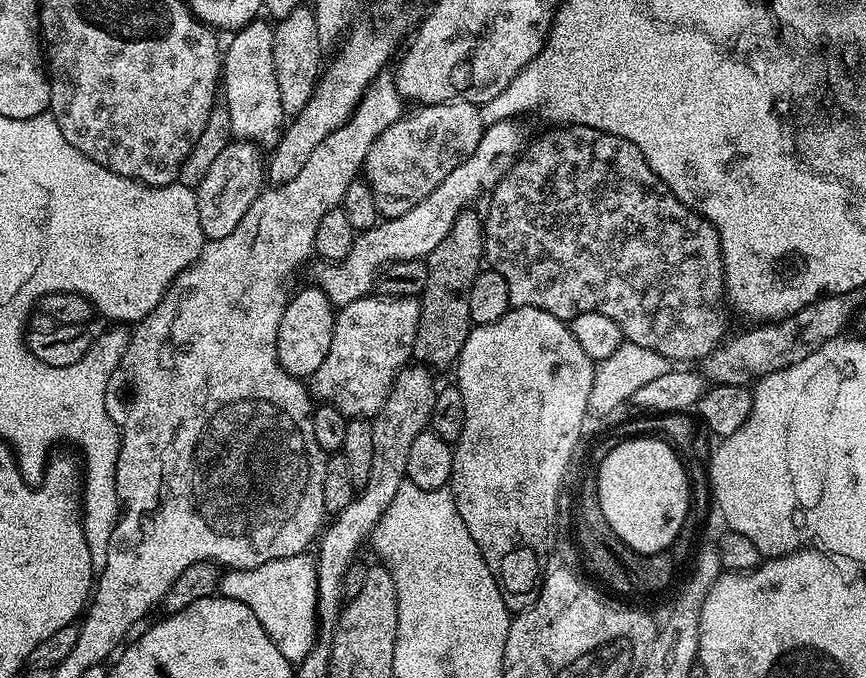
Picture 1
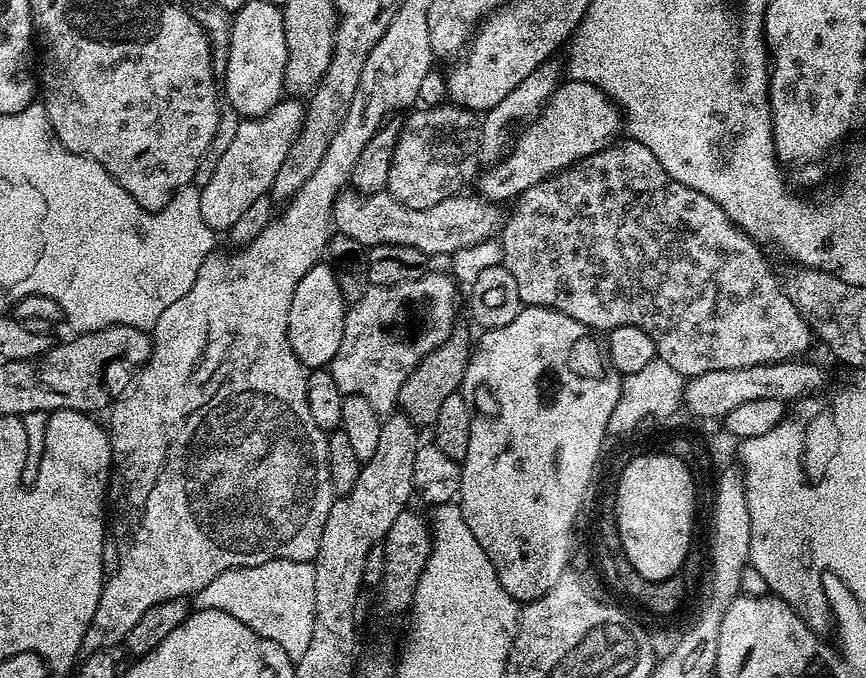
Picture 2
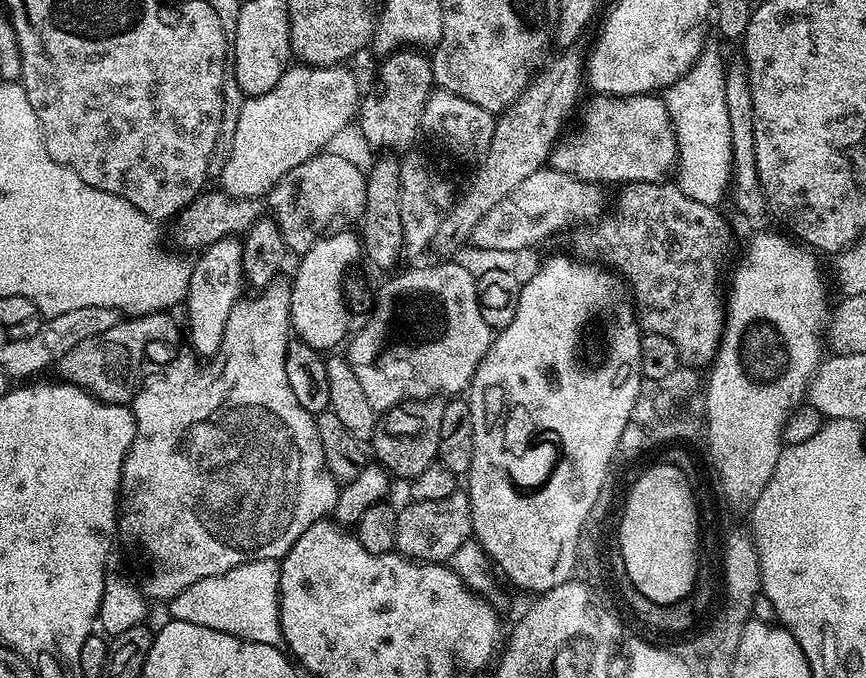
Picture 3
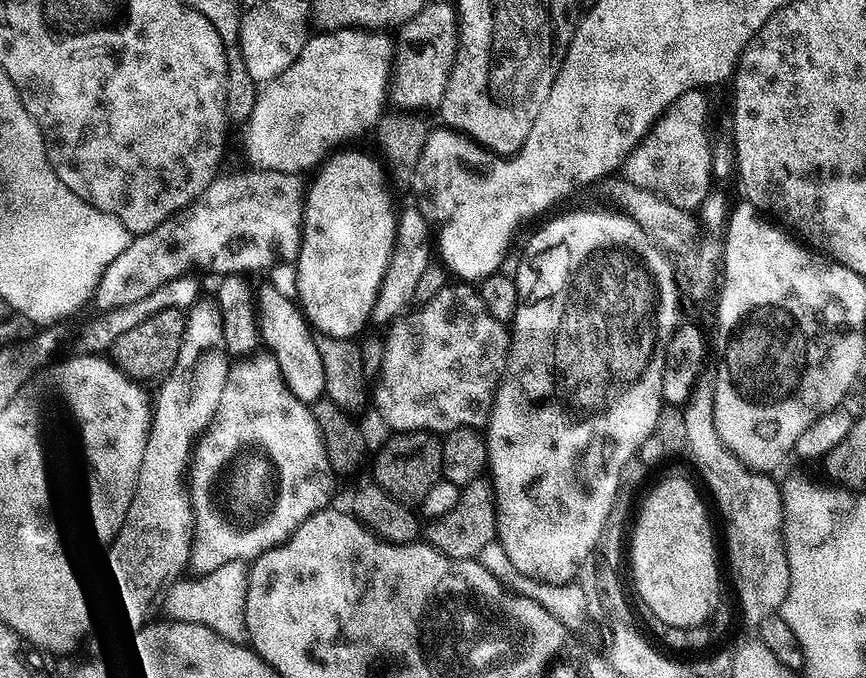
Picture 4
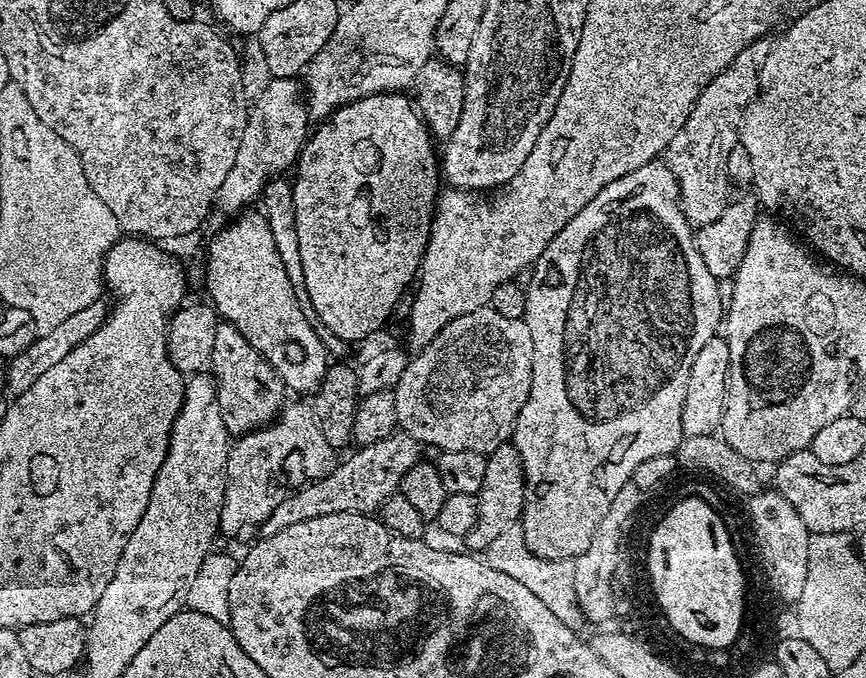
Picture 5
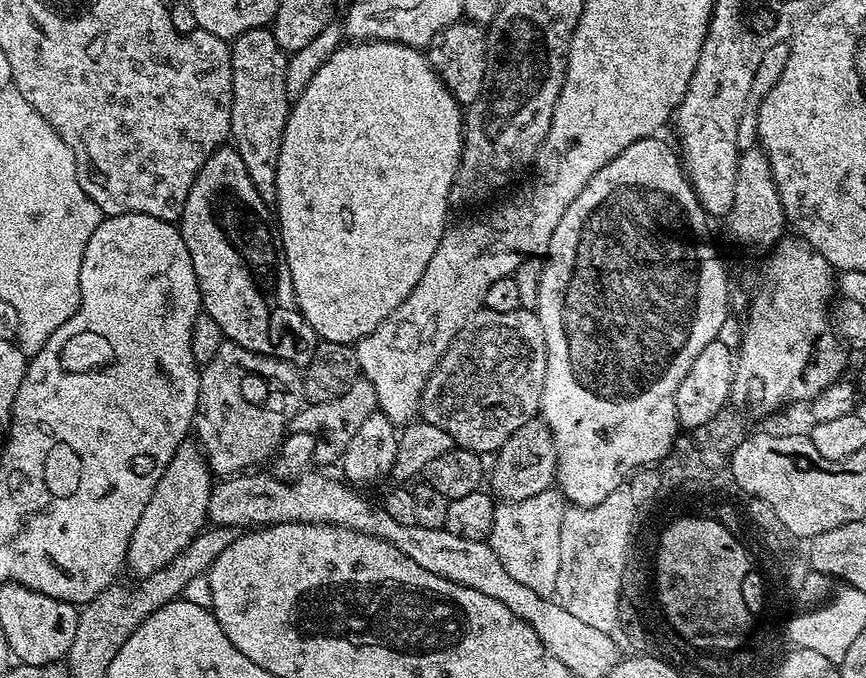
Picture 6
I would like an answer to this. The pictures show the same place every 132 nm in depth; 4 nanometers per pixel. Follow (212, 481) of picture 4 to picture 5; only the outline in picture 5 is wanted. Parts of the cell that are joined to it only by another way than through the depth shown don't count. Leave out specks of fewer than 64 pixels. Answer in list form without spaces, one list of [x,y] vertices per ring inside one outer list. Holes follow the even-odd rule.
[[[307,403],[283,405],[282,411],[271,422],[249,430],[239,437],[240,440],[231,445],[224,463],[224,502],[220,505],[219,531],[228,536],[240,536],[247,528],[256,528],[272,512],[276,500],[272,495],[276,492],[276,479],[284,472],[284,463],[296,464],[298,471],[305,474],[307,481],[320,480],[338,463],[338,452],[326,442],[312,416],[312,409]]]

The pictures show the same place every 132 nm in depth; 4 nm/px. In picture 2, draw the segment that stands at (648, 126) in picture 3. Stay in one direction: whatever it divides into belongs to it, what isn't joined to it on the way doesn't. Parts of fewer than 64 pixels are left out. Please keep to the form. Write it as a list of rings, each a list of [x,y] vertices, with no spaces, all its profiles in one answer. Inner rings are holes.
[[[565,79],[554,90],[539,116],[524,128],[526,130],[517,138],[512,153],[505,160],[497,159],[493,168],[485,170],[484,177],[482,172],[479,195],[489,202],[515,201],[516,197],[530,190],[530,186],[542,182],[547,176],[607,148],[619,128],[621,131],[621,113],[602,89],[581,80]]]

